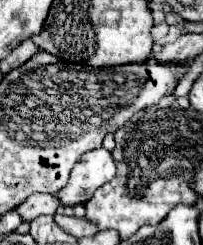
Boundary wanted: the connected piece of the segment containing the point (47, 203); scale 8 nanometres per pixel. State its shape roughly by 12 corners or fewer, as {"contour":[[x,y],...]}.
{"contour":[[35,194],[19,204],[23,222],[55,214],[59,202],[53,194]]}

